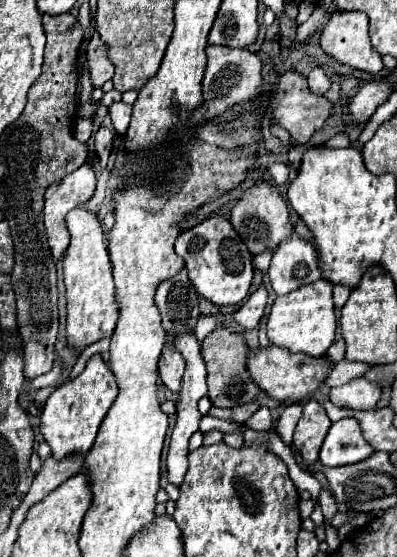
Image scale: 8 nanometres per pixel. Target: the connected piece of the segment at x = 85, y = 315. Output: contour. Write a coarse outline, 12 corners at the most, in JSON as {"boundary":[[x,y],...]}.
{"boundary":[[69,211],[67,339],[113,333],[115,285],[101,217]]}

